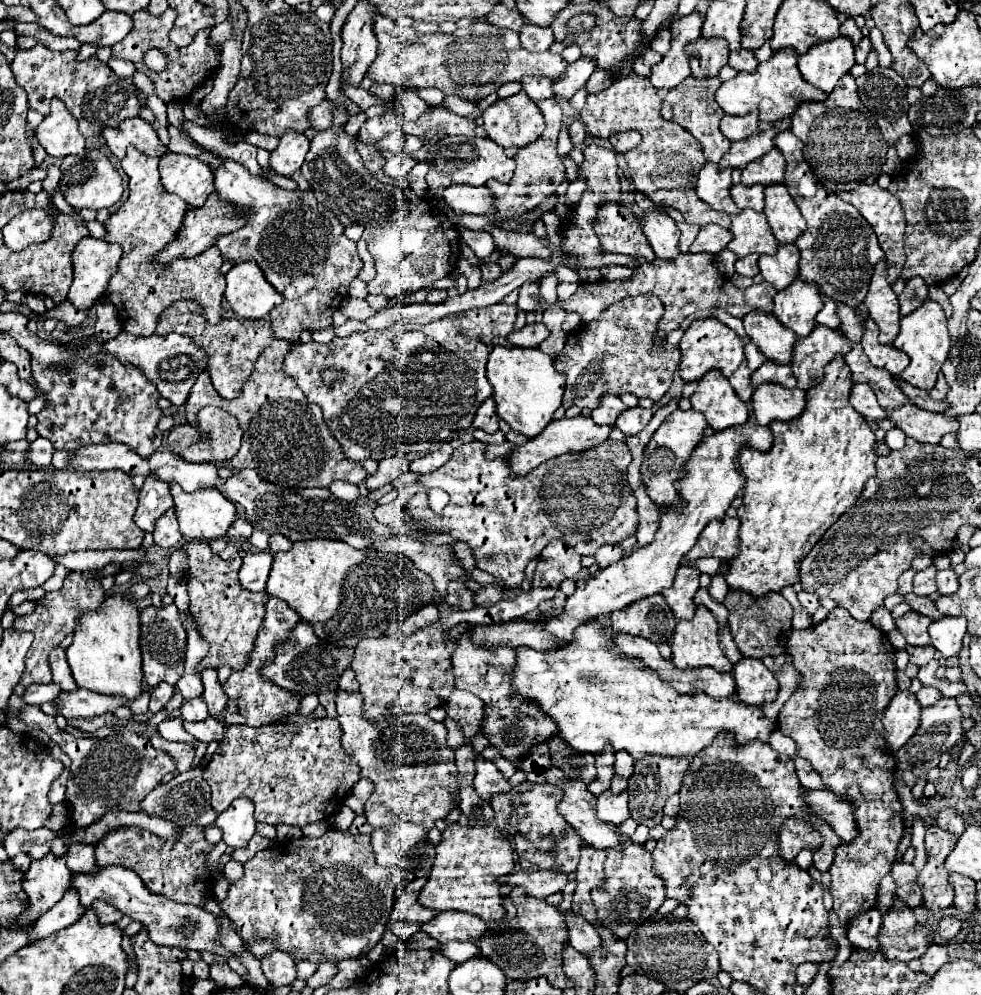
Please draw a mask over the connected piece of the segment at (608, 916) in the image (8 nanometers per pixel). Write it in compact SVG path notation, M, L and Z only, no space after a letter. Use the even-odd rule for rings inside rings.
M619 835L623 841L623 849L607 851L607 887L593 891L593 901L597 907L597 915L603 925L611 931L617 931L617 937L625 939L637 925L645 923L665 901L665 885L651 871L653 859L645 845L633 845L629 837Z

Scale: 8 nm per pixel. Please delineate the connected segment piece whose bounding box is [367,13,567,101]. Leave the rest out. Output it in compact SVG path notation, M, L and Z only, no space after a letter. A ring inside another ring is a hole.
M377 13L373 17L373 33L379 45L377 59L369 65L367 77L375 83L389 83L397 89L435 87L445 91L445 95L481 101L489 93L495 93L501 85L519 81L525 75L541 75L555 81L567 69L563 55L549 51L525 51L517 33L509 33L509 29L497 29L495 25L483 21L477 21L469 29L457 29L453 35L419 35L411 27L401 27L393 19ZM477 31L485 31L485 35L479 35Z

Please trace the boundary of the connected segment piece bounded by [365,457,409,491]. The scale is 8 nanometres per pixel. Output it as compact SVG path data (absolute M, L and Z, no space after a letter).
M389 457L379 461L379 469L375 475L369 475L365 479L365 485L369 491L375 491L387 483L393 483L399 475L409 471L409 461L405 457Z

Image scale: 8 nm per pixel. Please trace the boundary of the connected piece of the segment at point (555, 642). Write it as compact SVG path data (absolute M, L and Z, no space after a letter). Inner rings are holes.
M753 419L747 421L741 427L729 427L721 433L713 433L711 437L705 437L701 445L693 451L693 457L689 459L687 473L683 481L677 481L677 489L681 491L681 497L687 501L687 507L681 515L675 515L669 509L661 511L661 525L657 531L657 537L651 545L635 549L629 557L611 563L607 569L599 569L597 573L589 575L587 579L581 579L577 583L577 591L567 597L563 609L559 615L545 615L541 613L539 621L531 621L527 617L517 617L511 621L501 621L493 625L475 625L469 633L471 641L475 645L481 645L483 649L497 651L499 647L531 647L537 651L547 649L561 649L563 645L571 643L575 627L581 623L587 623L591 619L599 619L603 615L609 615L613 611L623 611L631 603L661 593L673 583L673 577L681 565L681 559L691 551L695 541L699 539L701 531L711 519L725 517L725 511L729 509L731 501L737 497L739 489L743 489L745 475L741 467L737 465L739 451L743 447L757 449L757 451L769 451L773 445L773 433L769 427L763 427L755 423Z

